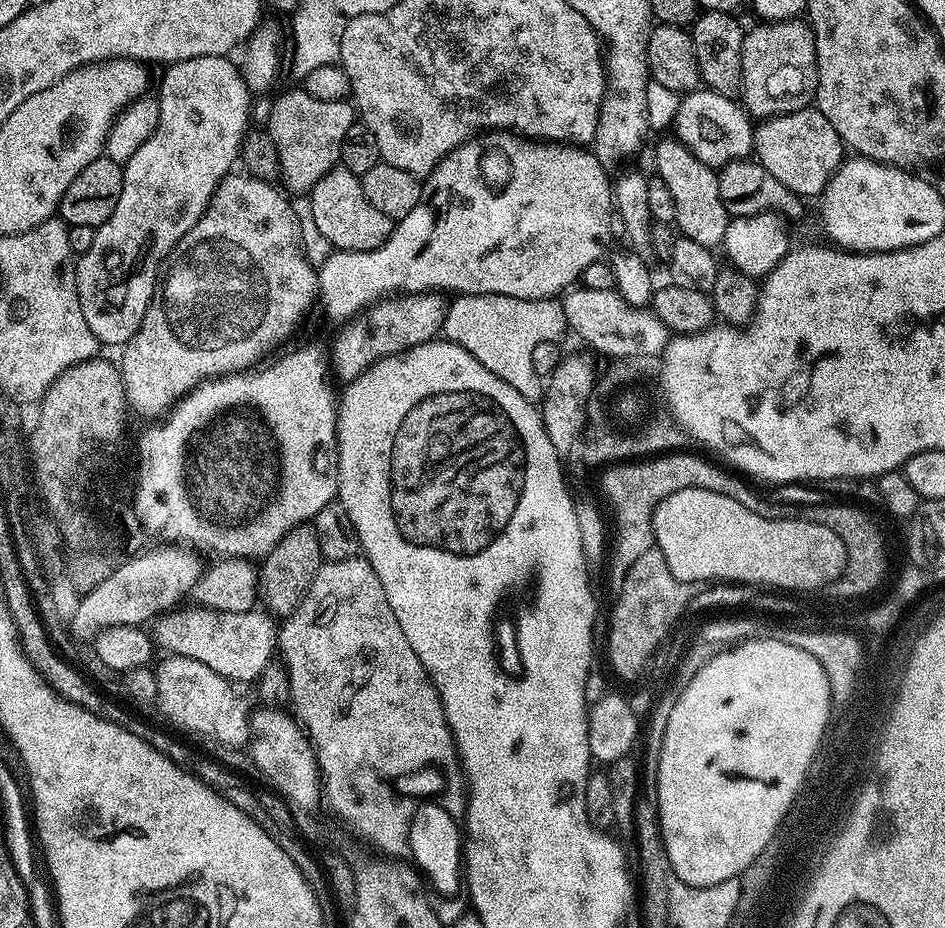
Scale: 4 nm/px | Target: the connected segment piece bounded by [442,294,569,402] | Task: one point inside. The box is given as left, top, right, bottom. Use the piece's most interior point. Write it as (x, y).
(500, 331)

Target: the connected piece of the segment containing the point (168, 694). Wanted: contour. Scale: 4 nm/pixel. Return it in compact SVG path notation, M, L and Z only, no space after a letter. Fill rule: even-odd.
M165 655L160 665L155 665L156 700L164 711L164 716L172 724L193 732L196 736L209 736L228 748L240 748L250 740L250 708L235 692L237 690L210 667L194 658ZM249 732L249 736L248 736Z

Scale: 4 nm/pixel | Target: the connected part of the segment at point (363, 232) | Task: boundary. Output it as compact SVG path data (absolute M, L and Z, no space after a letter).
M342 166L330 169L318 182L312 187L312 191L306 200L312 211L314 226L318 226L318 234L326 238L326 242L333 248L342 252L367 252L371 253L372 249L382 246L384 240L392 233L394 222L382 210L374 210L366 198L366 194L360 185L360 177L350 174Z

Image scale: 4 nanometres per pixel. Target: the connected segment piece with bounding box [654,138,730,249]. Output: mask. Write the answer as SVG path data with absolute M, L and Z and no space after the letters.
M675 138L657 142L654 172L662 178L662 182L666 182L670 194L674 197L675 227L679 235L685 240L698 242L698 246L711 249L723 245L730 217L722 202L722 194L718 194L717 173L710 166L703 164L683 142Z

